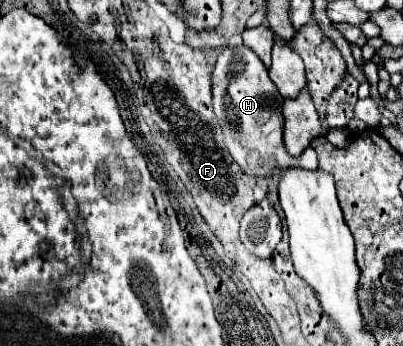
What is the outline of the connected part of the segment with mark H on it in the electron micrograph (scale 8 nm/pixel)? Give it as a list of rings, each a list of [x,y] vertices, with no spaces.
[[[246,45],[226,47],[218,55],[214,73],[212,73],[212,97],[214,97],[214,113],[222,123],[224,143],[234,157],[234,161],[244,169],[244,173],[254,177],[268,177],[274,169],[282,169],[288,165],[314,169],[318,167],[316,151],[308,147],[300,157],[288,155],[282,141],[282,95],[276,85],[268,77],[268,69],[260,61],[260,57],[248,49]]]

